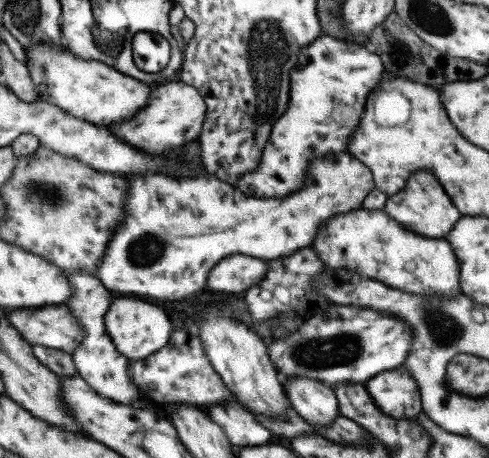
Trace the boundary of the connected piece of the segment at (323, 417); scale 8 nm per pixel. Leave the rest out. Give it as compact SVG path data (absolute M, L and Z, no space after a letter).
M283 376L283 385L286 389L286 396L290 401L292 408L300 415L307 419L307 423L311 426L319 426L324 428L333 424L338 412L338 401L334 396L334 389L317 379L293 376L286 378Z

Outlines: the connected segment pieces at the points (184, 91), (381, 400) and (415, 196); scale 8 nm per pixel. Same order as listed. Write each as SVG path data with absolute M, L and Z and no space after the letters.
M171 81L171 84L167 83L155 90L155 100L151 100L151 108L147 108L147 112L143 112L139 120L133 120L131 124L121 124L119 128L113 128L113 132L129 144L135 144L137 148L143 148L147 152L169 152L177 146L183 146L183 132L185 144L198 140L203 132L208 110L205 97L198 88L183 81Z
M403 365L391 370L385 369L363 385L375 407L386 416L413 419L422 412L417 383Z
M417 170L415 174L411 174L399 192L387 196L383 210L389 218L393 218L403 225L403 228L407 228L417 235L443 239L461 214L457 212L455 206L451 205L443 188L439 186L439 182L431 176L433 174L429 174L425 170Z

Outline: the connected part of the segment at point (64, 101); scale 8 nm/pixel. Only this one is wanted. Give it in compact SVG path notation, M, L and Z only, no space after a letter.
M37 44L33 50L27 50L27 62L32 73L31 78L33 78L33 84L37 88L37 94L39 94L41 101L55 104L55 106L63 108L67 114L81 118L81 120L87 120L87 122L99 127L121 124L125 120L131 120L143 108L149 106L149 100L151 100L151 86L149 84L145 84L137 78L131 78L123 72L117 72L115 68L111 68L107 64L82 60L70 50L71 48L68 47L59 48L59 46L47 46L47 44Z

